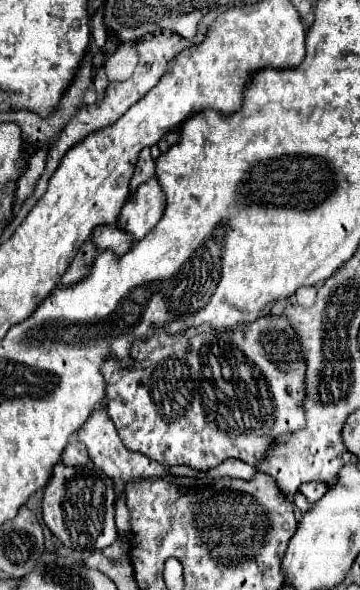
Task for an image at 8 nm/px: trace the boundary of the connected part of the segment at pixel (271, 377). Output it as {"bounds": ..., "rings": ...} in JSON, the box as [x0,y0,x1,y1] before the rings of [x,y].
{"bounds":[101,315,305,471],"rings":[[[267,315],[251,325],[239,325],[227,331],[205,331],[203,325],[177,335],[157,331],[147,341],[135,341],[131,357],[135,365],[129,371],[123,371],[115,361],[103,363],[101,369],[107,381],[105,405],[123,445],[163,465],[185,465],[207,471],[231,457],[257,465],[265,457],[271,441],[287,437],[305,425],[301,411],[305,361],[285,317]]]}

